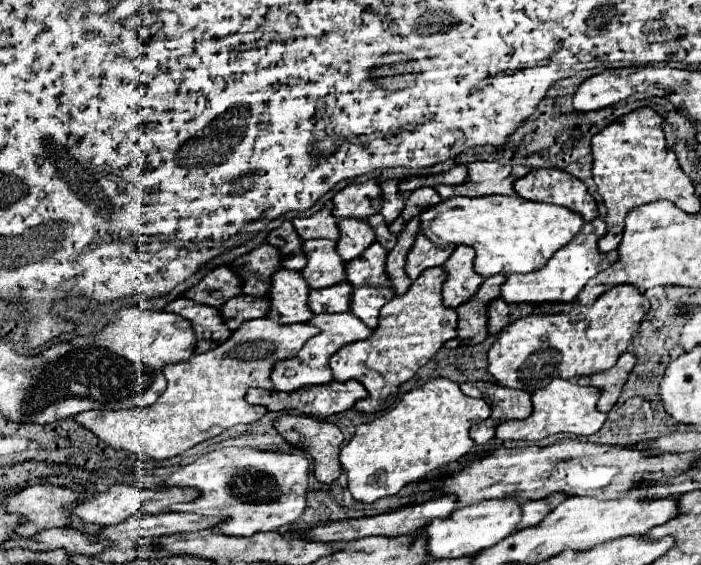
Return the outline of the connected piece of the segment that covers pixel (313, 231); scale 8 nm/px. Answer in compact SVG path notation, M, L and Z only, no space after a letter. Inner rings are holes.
M325 205L319 213L311 215L311 217L297 217L293 219L293 225L297 229L297 233L301 235L301 239L335 239L337 241L337 217L333 217L331 213L333 205Z

